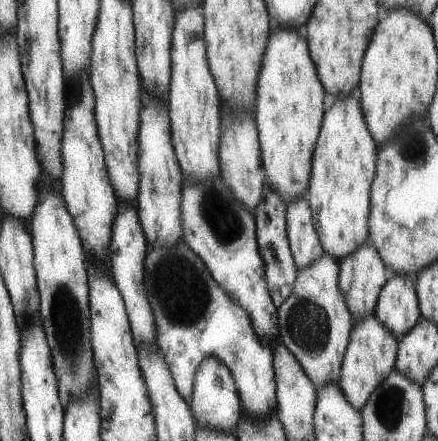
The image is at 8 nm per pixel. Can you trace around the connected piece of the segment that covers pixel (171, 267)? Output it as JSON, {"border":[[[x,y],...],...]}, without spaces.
{"border":[[[176,242],[176,244],[168,244],[168,246],[158,246],[158,248],[148,247],[146,256],[144,256],[142,282],[146,288],[146,300],[148,300],[152,316],[154,316],[156,347],[166,361],[176,392],[187,405],[190,404],[194,373],[198,364],[205,358],[212,357],[223,362],[230,371],[246,417],[264,418],[266,414],[270,414],[275,409],[276,384],[270,349],[263,345],[254,334],[248,314],[238,304],[232,302],[230,296],[212,280],[202,259],[198,258],[186,246],[186,243]]]}

